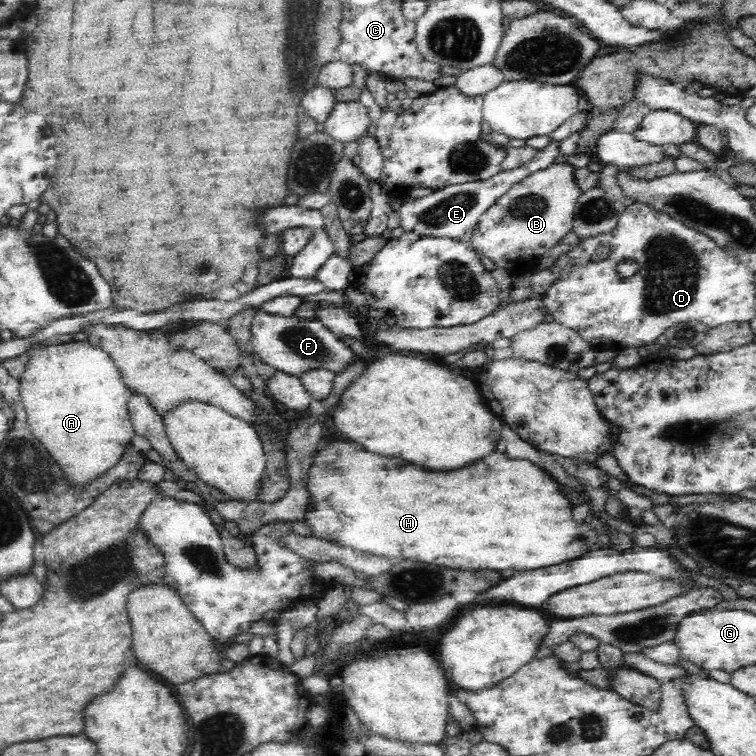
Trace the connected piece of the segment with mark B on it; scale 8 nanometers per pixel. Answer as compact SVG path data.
M553 163L548 168L536 171L513 184L479 219L470 240L470 247L476 254L484 253L496 266L506 268L514 277L529 272L534 264L561 242L573 227L576 199L581 193L573 179L573 168L569 163Z

